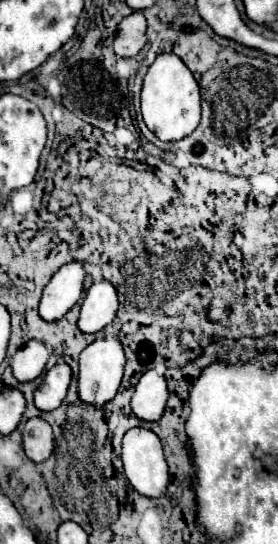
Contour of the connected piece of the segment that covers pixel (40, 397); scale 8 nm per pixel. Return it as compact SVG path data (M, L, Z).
M56 364L52 370L48 370L34 392L36 408L42 412L56 410L66 398L70 378L72 378L72 370L68 364Z

